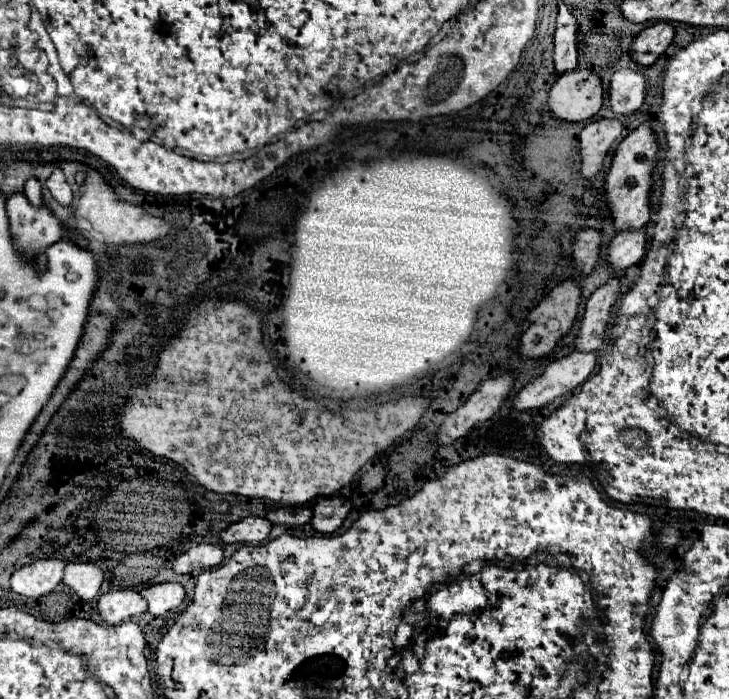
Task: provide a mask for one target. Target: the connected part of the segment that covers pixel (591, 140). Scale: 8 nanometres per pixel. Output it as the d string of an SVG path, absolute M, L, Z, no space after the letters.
M600 120L584 126L580 134L580 162L582 178L592 178L602 168L604 156L610 146L622 134L622 124L618 120Z

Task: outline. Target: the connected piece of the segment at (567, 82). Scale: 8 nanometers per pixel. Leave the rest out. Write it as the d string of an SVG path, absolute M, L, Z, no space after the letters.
M574 70L560 76L548 94L548 106L556 120L584 122L602 106L602 84L588 70Z

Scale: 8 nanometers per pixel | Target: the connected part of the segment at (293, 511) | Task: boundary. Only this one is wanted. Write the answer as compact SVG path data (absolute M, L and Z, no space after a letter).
M286 506L268 512L266 516L272 524L286 524L286 526L298 526L306 524L312 518L312 510L308 506Z

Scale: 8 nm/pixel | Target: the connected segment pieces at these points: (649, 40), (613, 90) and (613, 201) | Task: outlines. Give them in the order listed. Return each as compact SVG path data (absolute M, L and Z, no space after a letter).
M656 22L644 28L630 46L632 62L640 66L650 66L658 60L658 56L670 46L674 38L674 26L666 22Z
M630 68L614 72L608 86L610 110L614 114L632 114L644 102L644 88L646 78L640 72Z
M642 124L634 132L630 132L620 146L614 152L614 160L610 166L610 172L606 176L606 202L610 208L610 218L614 220L614 230L636 230L648 224L650 220L650 182L652 182L652 170L656 162L656 138L650 132L650 124Z

